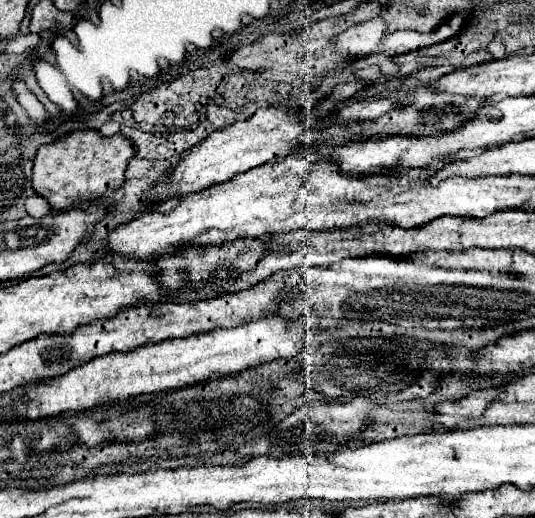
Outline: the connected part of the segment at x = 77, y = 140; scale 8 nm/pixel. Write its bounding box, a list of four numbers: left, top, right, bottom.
[32,129,134,211]

